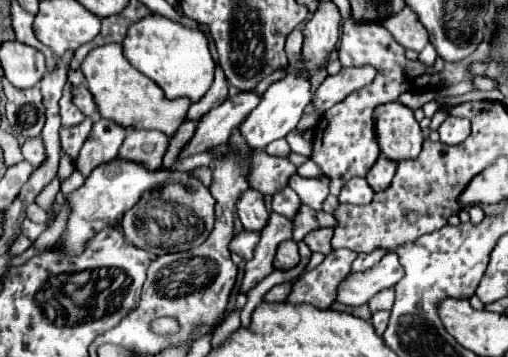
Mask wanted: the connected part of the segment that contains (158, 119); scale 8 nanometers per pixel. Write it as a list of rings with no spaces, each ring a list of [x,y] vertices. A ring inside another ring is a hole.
[[[104,44],[94,48],[92,52],[88,52],[80,68],[98,106],[98,114],[102,118],[114,120],[116,124],[128,130],[144,128],[144,130],[160,130],[164,134],[174,134],[178,126],[184,122],[190,100],[166,98],[164,92],[152,80],[148,80],[144,74],[132,68],[128,60],[124,60],[120,44]]]

